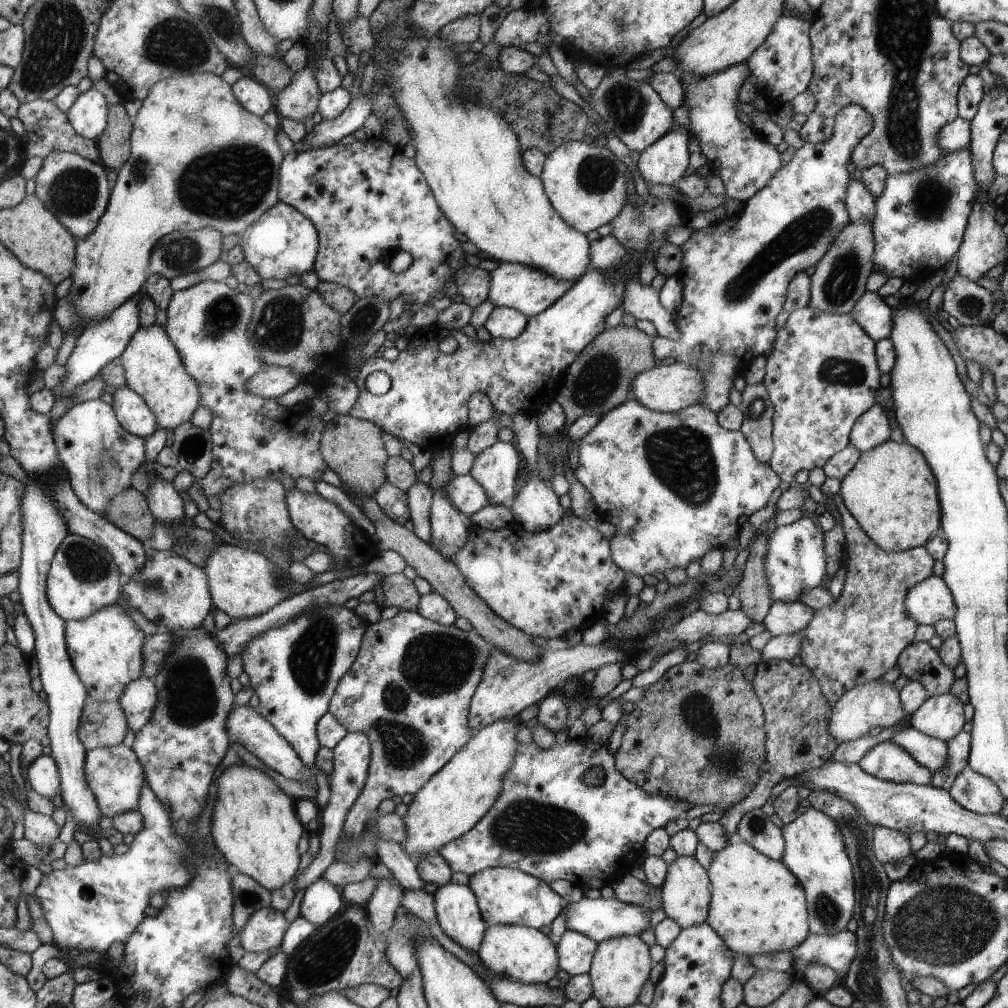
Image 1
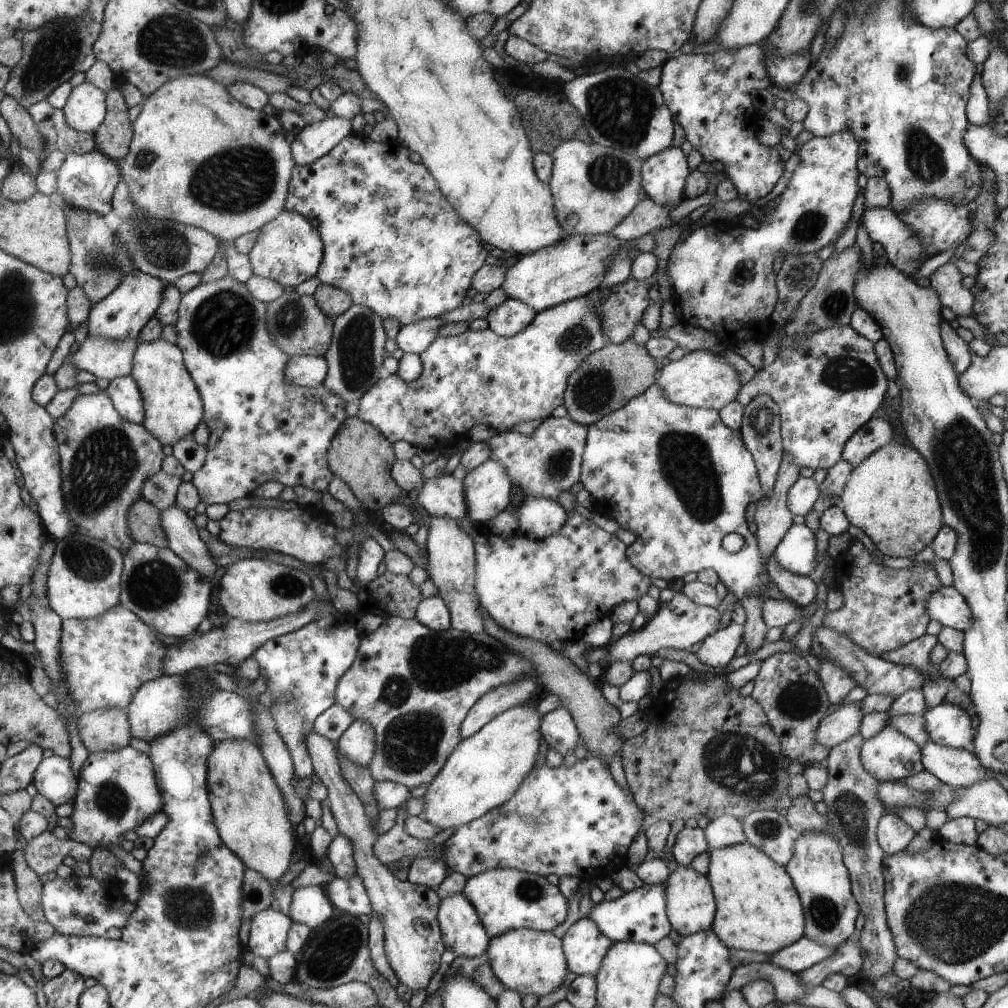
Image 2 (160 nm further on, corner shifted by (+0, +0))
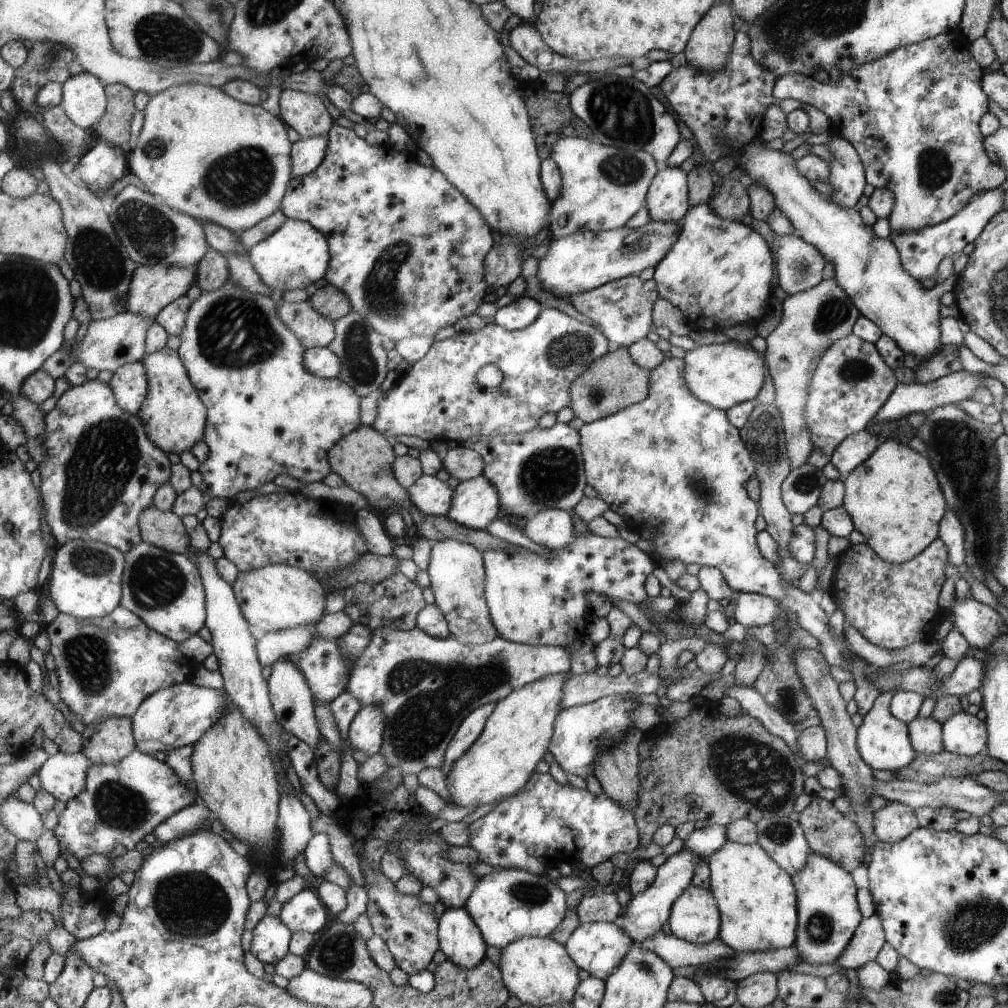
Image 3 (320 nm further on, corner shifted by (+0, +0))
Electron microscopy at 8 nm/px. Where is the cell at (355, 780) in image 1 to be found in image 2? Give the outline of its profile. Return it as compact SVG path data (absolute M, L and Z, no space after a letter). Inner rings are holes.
M361 719L353 722L349 730L336 743L338 754L347 758L347 762L363 768L370 767L376 745L375 728L371 726L371 722L363 722Z

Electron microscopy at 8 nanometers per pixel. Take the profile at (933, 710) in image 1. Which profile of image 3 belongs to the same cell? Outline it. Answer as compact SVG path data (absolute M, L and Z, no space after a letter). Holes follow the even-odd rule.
M960 711L941 722L940 726L943 751L965 757L985 751L985 722L977 720L975 715Z

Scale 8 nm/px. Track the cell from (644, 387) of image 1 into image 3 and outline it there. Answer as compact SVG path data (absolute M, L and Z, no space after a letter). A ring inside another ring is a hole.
M729 339L723 344L697 345L687 351L682 360L685 363L683 378L687 391L695 399L715 409L727 410L739 402L754 399L765 380L765 359L752 348L749 341Z

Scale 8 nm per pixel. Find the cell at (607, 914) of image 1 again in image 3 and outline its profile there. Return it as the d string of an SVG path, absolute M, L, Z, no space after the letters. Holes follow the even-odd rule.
M679 850L676 854L668 858L656 868L654 882L651 882L645 890L637 894L629 894L629 899L625 906L620 906L619 916L616 925L621 927L633 944L643 942L645 938L653 938L661 930L661 926L670 918L670 907L678 899L679 894L687 889L693 882L695 866L698 866L699 856L695 856L689 850Z

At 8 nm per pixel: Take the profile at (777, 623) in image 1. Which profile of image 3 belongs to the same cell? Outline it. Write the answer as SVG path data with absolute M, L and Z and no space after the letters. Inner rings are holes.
M737 593L729 612L730 619L742 626L769 626L779 616L779 606L767 596Z

